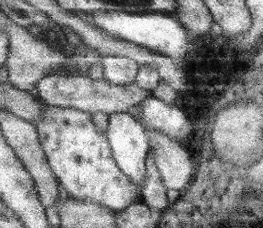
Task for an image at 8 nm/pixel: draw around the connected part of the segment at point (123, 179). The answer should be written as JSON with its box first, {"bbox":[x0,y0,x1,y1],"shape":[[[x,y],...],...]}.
{"bbox":[34,105,143,212],"shape":[[[49,105],[45,107],[43,120],[34,125],[38,129],[39,139],[45,150],[50,168],[54,171],[64,190],[68,193],[69,198],[98,203],[117,212],[128,209],[134,203],[142,201],[143,189],[139,185],[134,185],[129,176],[122,172],[122,169],[117,165],[107,131],[104,134],[96,129],[96,125],[92,123],[91,113],[86,113],[81,109],[59,108]]]}

